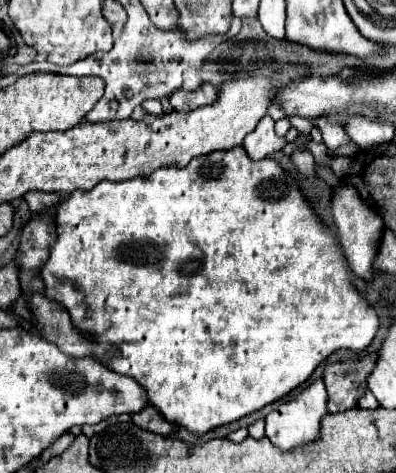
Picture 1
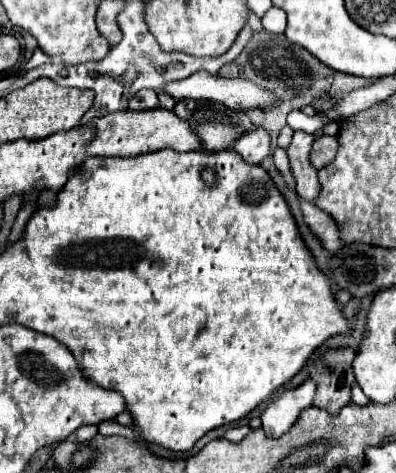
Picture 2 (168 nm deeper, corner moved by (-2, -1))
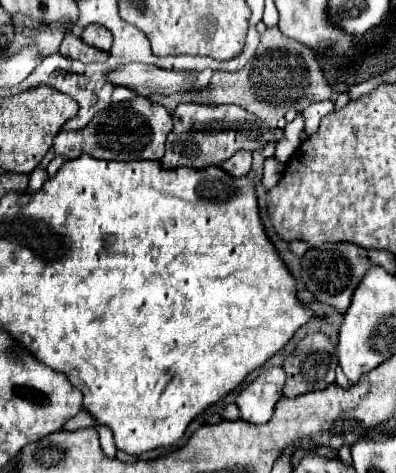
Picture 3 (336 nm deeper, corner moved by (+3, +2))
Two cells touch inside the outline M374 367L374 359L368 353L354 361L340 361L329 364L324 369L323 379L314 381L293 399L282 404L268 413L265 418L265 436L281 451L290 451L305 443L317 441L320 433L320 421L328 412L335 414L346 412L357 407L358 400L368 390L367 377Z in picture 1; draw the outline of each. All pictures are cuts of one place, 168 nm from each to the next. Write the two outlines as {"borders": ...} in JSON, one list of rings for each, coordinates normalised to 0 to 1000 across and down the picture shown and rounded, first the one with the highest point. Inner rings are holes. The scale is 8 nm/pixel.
{"borders":[[[[929,746],[894,763],[859,763],[818,780],[826,865],[846,875],[902,860],[904,846],[929,825],[927,797],[944,776],[944,759]]],[[[816,801],[793,805],[763,829],[750,831],[740,844],[712,854],[697,854],[697,863],[677,873],[669,884],[669,922],[710,953],[732,953],[770,937],[801,932],[808,915],[808,890],[816,877],[828,873],[823,816]]]]}

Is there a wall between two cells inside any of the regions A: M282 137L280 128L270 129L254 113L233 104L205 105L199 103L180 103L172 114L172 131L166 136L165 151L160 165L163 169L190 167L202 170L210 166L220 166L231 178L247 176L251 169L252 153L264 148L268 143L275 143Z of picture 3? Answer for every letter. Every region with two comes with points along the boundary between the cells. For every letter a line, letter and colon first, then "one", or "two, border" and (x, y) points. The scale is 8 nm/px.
A: two, border (251, 153), (248, 150), (239, 150), (219, 165)

